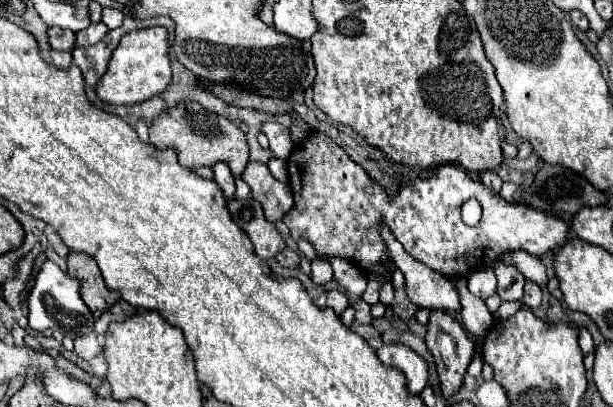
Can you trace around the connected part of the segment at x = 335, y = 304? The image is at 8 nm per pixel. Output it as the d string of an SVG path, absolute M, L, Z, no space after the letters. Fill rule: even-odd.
M330 290L326 292L326 306L330 306L336 314L342 314L348 308L348 298L340 290Z

